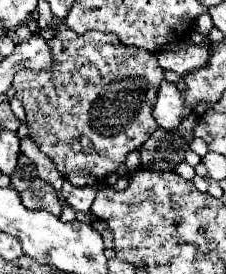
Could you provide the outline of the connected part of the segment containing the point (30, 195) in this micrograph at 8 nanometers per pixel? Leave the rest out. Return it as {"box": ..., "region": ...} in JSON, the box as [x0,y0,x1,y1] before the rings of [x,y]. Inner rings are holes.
{"box":[21,178,61,216],"region":[[[35,178],[31,186],[21,194],[21,202],[27,208],[43,208],[55,216],[61,214],[61,202],[57,198],[57,190],[51,184],[43,182],[41,178]]]}

